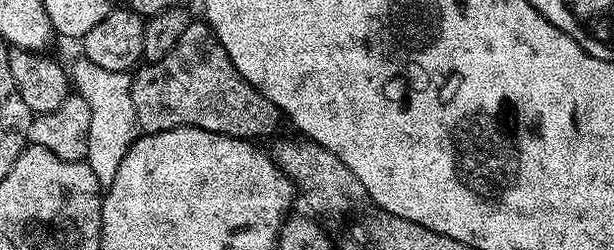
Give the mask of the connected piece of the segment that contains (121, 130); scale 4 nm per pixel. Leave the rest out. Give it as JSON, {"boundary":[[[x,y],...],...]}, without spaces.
{"boundary":[[[79,58],[75,65],[70,65],[69,76],[74,91],[85,98],[85,102],[89,102],[89,150],[85,163],[93,170],[93,174],[97,174],[100,185],[109,185],[113,178],[117,178],[117,166],[121,166],[121,158],[125,158],[137,138],[131,93],[132,73],[105,70],[102,66],[93,66],[93,62],[85,58]]]}

